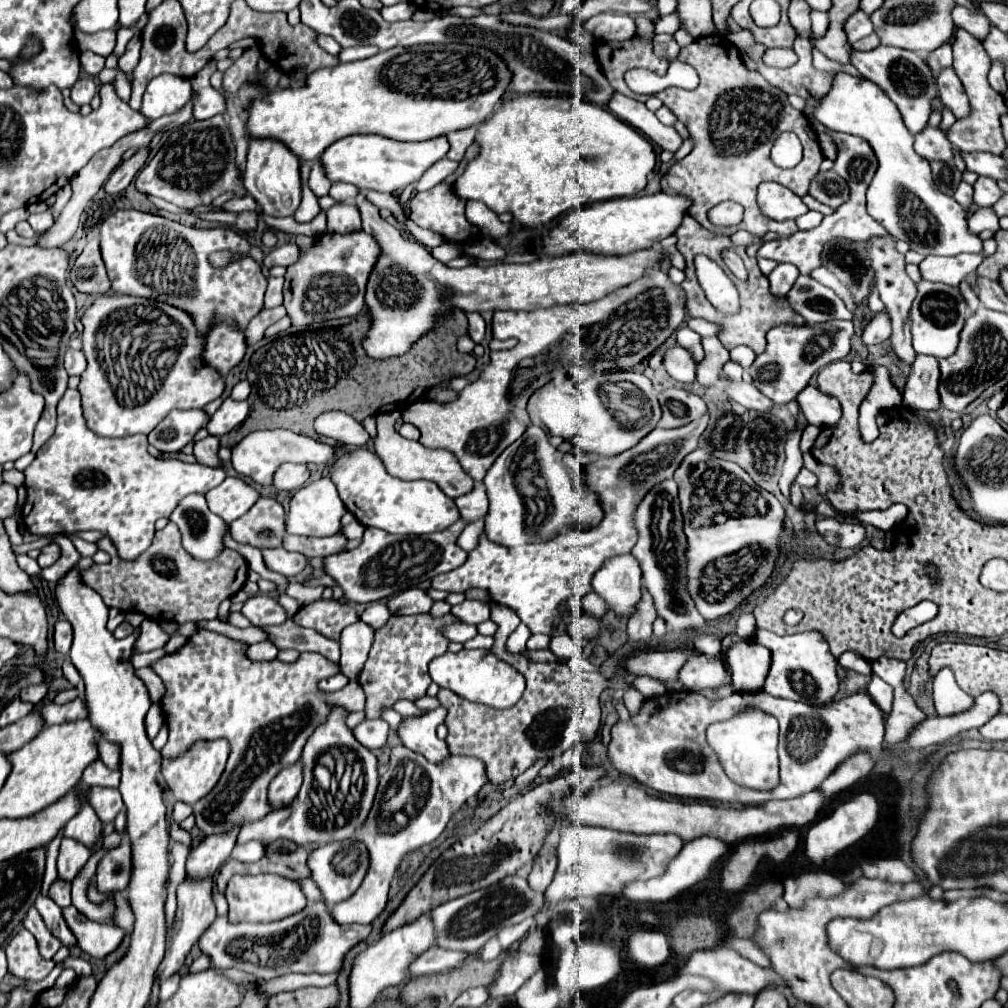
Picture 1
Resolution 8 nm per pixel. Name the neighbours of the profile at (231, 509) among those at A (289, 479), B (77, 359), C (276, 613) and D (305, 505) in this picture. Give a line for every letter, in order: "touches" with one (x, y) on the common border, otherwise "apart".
A: apart
B: apart
C: apart
D: apart

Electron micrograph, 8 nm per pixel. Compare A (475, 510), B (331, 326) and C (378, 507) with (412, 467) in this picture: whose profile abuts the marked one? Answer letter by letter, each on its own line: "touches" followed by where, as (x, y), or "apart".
A: touches (466, 492)
B: touches (389, 411)
C: touches (412, 480)

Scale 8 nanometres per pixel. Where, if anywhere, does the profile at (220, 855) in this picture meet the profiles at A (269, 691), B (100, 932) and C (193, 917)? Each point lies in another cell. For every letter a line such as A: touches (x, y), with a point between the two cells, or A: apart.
A: touches (223, 831)
B: apart
C: touches (200, 878)

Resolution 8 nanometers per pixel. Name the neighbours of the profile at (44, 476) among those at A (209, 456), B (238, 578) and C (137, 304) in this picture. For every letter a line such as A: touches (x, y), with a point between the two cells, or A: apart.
A: touches (208, 465)
B: touches (130, 559)
C: touches (94, 431)

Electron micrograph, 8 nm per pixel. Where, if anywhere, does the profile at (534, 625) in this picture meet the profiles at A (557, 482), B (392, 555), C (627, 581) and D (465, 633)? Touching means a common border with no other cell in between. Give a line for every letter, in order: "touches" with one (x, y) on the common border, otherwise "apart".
A: touches (560, 530)
B: touches (450, 570)
C: touches (602, 566)
D: apart

